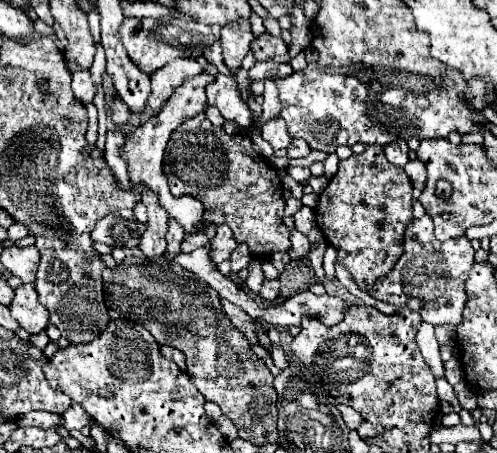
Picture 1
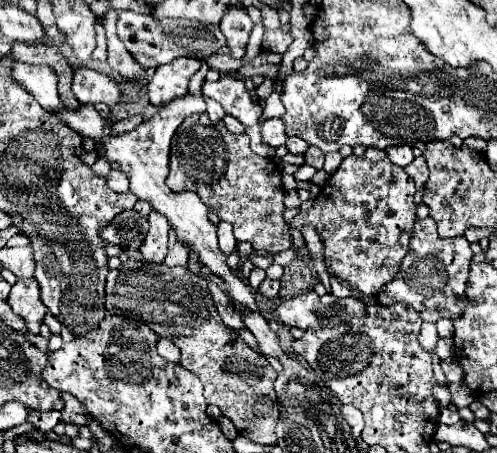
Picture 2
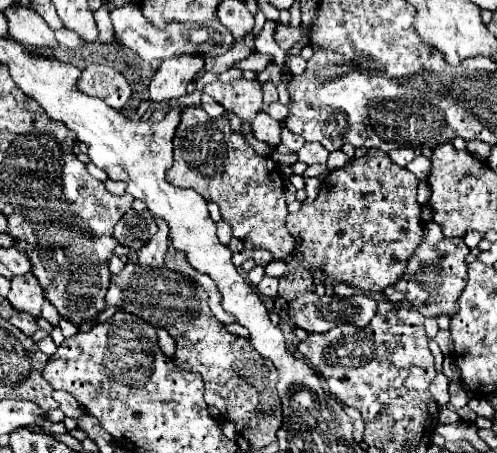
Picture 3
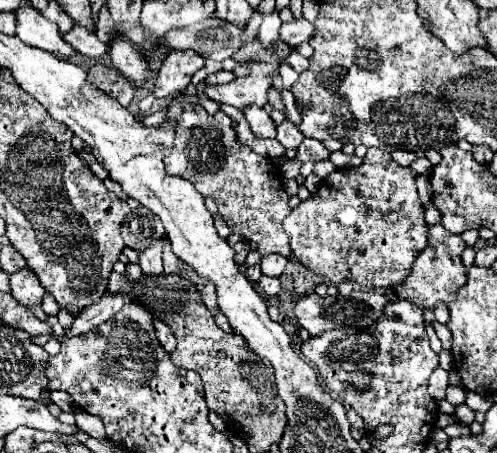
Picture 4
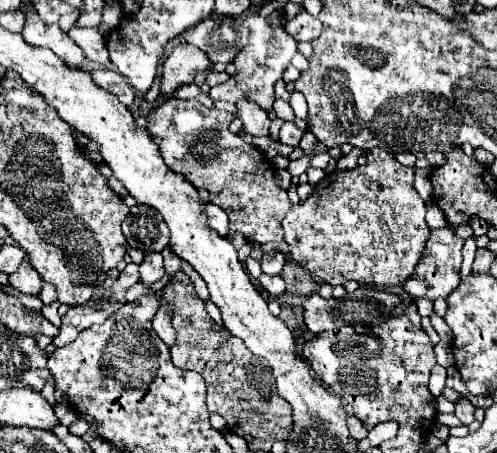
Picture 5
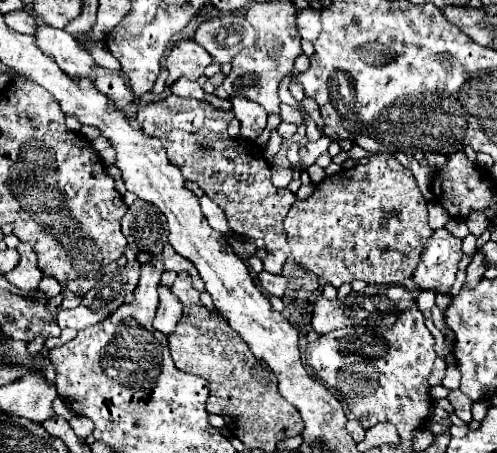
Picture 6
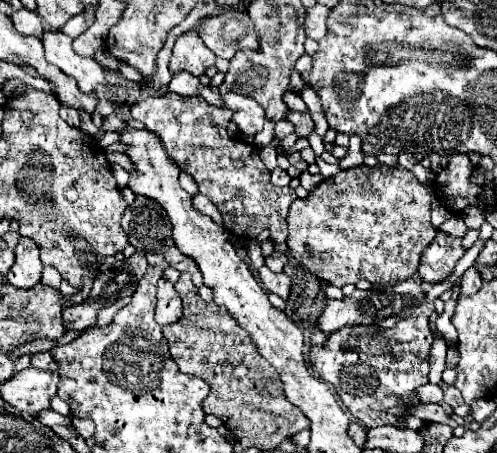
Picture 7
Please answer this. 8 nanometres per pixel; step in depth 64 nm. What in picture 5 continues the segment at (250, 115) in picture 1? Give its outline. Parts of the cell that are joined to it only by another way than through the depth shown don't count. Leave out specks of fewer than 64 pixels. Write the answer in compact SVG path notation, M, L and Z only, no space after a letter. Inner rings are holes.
M260 8L248 10L244 22L250 28L250 42L236 54L232 64L236 66L236 74L230 76L228 82L218 84L210 88L210 98L214 100L226 100L226 102L238 102L238 100L254 100L258 102L264 110L272 110L274 106L274 84L282 78L284 70L290 66L292 56L298 52L298 42L286 32L286 20L284 12L280 12L280 22L274 24L270 16L260 16L256 14Z

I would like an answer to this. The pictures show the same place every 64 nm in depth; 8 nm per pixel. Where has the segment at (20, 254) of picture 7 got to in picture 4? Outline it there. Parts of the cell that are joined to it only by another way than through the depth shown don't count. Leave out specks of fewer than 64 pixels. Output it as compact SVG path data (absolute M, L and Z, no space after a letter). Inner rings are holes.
M22 268L20 272L10 274L10 284L12 284L12 296L26 308L40 304L42 296L44 296L44 288L38 280L38 276L34 276L32 268Z

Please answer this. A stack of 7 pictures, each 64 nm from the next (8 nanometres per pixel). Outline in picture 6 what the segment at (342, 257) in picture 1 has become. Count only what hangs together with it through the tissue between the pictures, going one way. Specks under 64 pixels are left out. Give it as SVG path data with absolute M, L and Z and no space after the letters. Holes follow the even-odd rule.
M374 154L368 164L358 164L350 170L326 176L320 184L316 184L310 198L296 200L284 218L284 230L294 260L334 288L354 280L364 280L368 284L400 284L416 270L420 254L434 232L428 226L426 206L428 202L416 186L412 170L404 168L394 156Z

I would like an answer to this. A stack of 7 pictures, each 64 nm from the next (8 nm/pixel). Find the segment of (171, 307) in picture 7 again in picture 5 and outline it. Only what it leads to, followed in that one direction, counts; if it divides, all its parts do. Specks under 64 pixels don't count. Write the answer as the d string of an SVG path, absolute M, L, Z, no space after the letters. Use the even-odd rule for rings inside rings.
M160 304L154 320L152 320L152 326L154 326L154 332L166 342L166 346L172 346L174 340L176 340L176 332L174 332L174 326L172 326L172 312L168 308L168 304Z

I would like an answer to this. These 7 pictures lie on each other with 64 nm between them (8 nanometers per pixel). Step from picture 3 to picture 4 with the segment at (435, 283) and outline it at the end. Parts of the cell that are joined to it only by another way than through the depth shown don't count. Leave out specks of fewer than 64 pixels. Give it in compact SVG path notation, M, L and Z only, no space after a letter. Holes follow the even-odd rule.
M440 224L430 226L428 246L420 254L420 258L414 260L408 280L404 280L404 284L400 284L400 288L394 288L394 290L400 294L400 298L412 300L420 308L434 308L438 302L448 304L448 300L456 296L456 288L460 288L466 280L466 268L462 266L462 260L460 260L464 246L466 244L460 236L450 234Z

